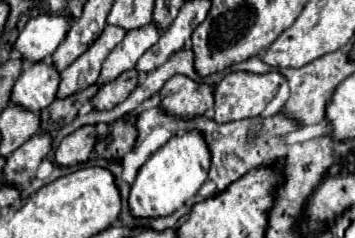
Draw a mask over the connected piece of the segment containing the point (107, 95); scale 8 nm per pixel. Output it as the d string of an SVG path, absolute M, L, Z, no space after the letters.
M128 70L128 72L120 74L116 80L100 86L98 92L90 100L94 110L112 110L116 104L120 104L128 98L128 94L136 88L136 82L138 82L138 72Z

